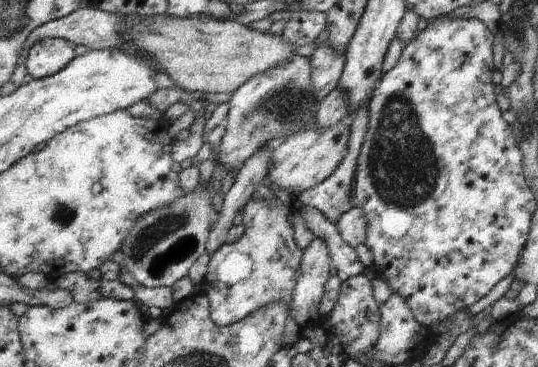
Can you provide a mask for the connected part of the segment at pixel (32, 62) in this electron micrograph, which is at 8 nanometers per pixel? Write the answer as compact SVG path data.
M61 38L36 43L28 52L26 69L33 79L45 79L63 71L76 57L75 44Z

